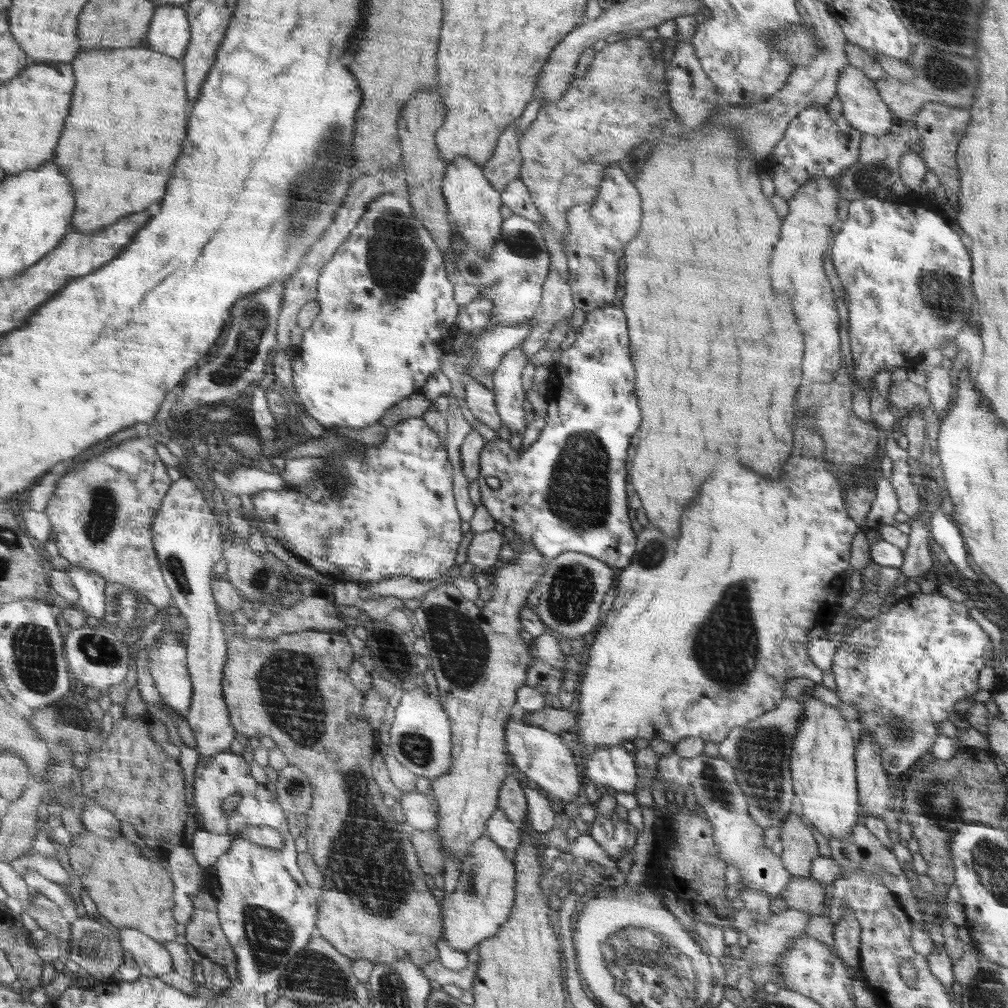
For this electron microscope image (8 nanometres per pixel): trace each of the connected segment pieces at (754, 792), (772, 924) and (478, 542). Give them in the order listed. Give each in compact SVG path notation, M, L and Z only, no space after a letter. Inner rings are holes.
M816 684L800 698L796 696L783 697L775 709L769 710L763 716L755 718L742 726L736 726L727 738L719 742L718 757L726 759L735 769L735 778L747 799L747 811L756 824L762 828L781 826L786 814L790 812L790 804L794 800L794 782L790 778L790 754L794 748L794 738L803 731L803 710L806 699L820 699L832 705L840 704L836 691L828 689L823 684Z
M782 907L779 914L773 914L766 922L758 922L756 918L752 918L752 912L744 909L739 910L736 917L730 921L732 921L730 922L731 927L738 931L744 930L744 934L749 938L748 946L740 952L742 953L742 959L736 959L731 964L730 969L725 971L726 984L724 984L724 987L735 988L742 975L750 976L748 966L775 964L787 949L787 944L791 943L796 935L805 933L809 918L800 910Z
M495 529L474 535L468 546L467 561L478 568L490 568L500 559L498 552L504 540L504 535L500 535Z

